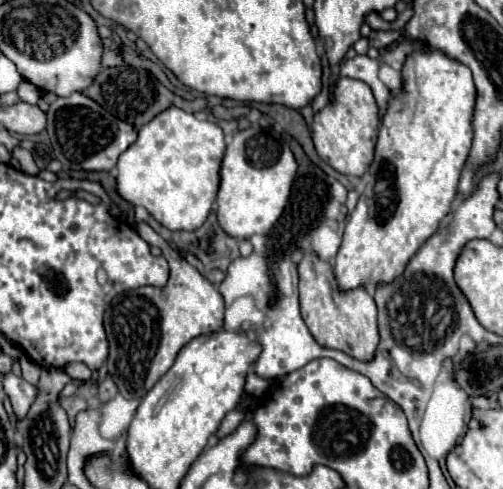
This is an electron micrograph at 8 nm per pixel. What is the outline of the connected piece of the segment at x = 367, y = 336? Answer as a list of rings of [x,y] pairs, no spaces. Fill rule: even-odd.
[[[304,255],[300,265],[300,305],[302,317],[314,335],[314,339],[322,347],[338,349],[358,361],[368,361],[376,355],[376,347],[380,343],[378,335],[378,311],[374,299],[368,295],[366,289],[354,289],[340,293],[336,289],[336,279],[332,267],[320,261],[316,255]]]

